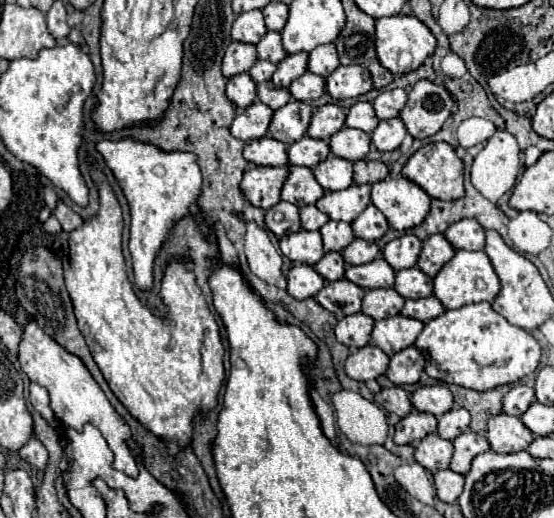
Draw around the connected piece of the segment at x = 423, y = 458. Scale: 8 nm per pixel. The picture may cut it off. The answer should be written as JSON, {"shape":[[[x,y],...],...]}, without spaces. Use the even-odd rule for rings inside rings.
{"shape":[[[428,434],[416,444],[414,458],[418,464],[422,464],[428,472],[434,474],[438,470],[448,468],[452,452],[454,452],[454,446],[450,440],[444,440],[438,434]]]}

